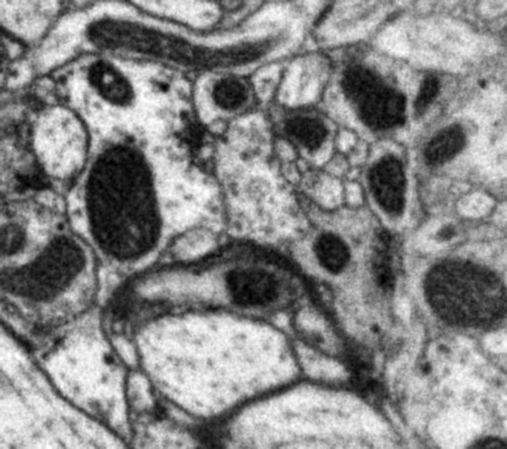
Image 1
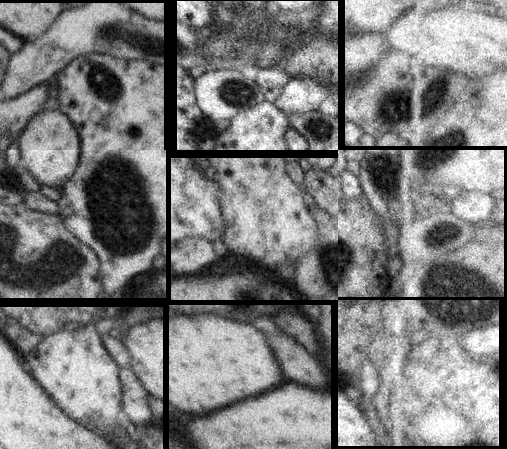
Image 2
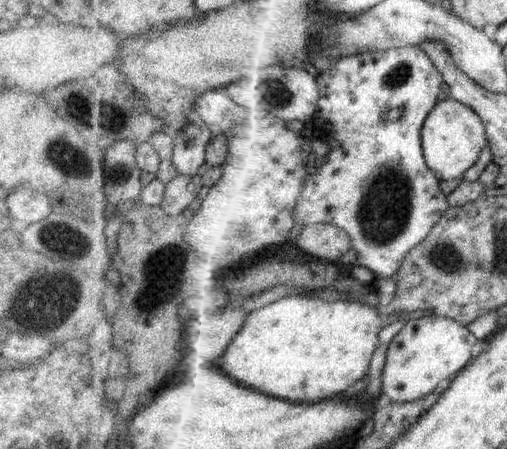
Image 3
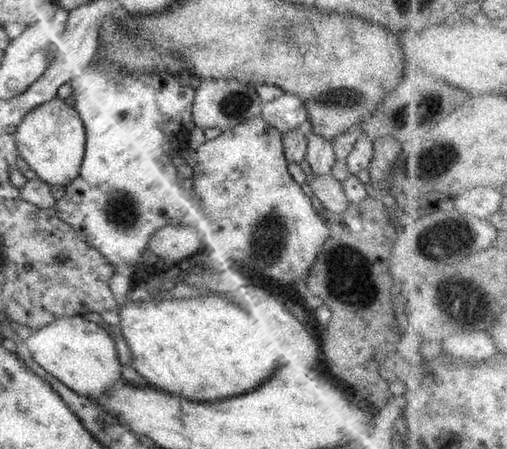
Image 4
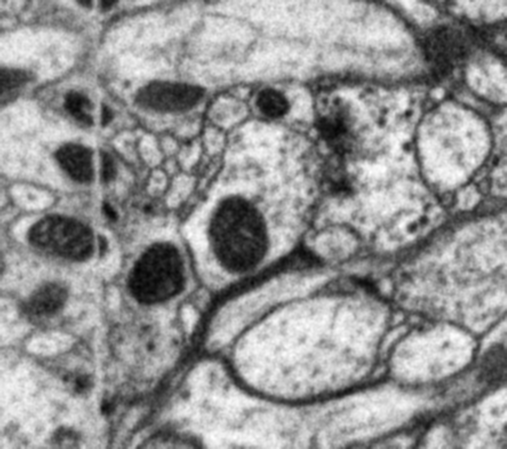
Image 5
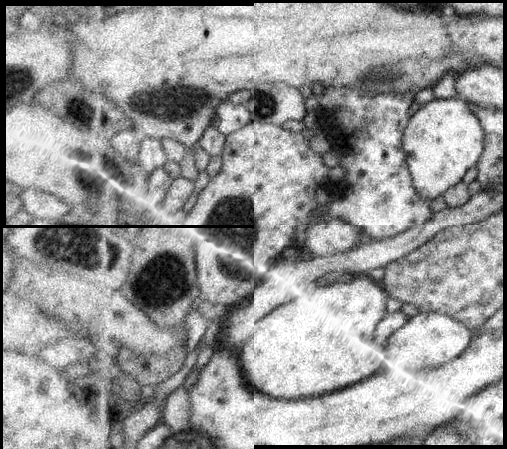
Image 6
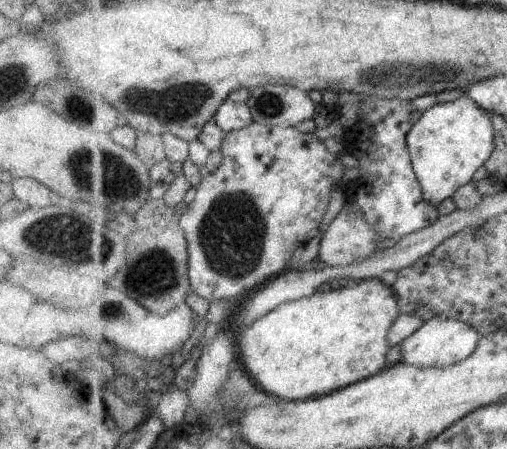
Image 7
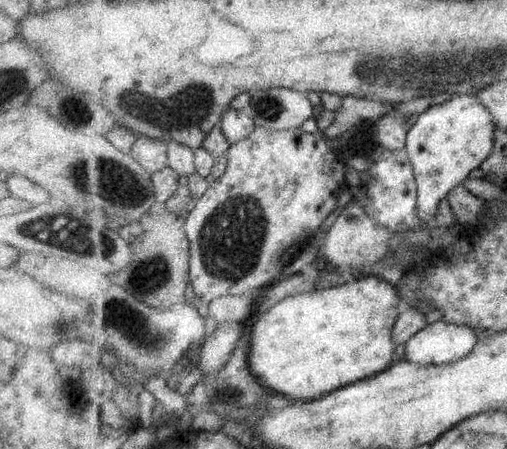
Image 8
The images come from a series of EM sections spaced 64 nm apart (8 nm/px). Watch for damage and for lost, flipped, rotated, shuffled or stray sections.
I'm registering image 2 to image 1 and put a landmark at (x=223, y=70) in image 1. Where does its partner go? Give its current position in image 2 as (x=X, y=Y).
(x=226, y=69)

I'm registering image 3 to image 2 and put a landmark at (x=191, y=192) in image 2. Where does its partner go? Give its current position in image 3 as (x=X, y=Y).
(x=321, y=184)

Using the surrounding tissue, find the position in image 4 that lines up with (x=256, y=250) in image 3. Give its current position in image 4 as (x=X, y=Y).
(x=254, y=259)

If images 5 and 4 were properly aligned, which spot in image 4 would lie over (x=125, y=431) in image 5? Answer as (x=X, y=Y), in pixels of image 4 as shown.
(x=383, y=435)

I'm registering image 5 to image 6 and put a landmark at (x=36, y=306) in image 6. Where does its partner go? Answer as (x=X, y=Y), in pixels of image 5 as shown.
(x=29, y=300)

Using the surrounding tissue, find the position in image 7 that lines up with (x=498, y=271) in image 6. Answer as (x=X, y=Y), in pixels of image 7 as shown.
(x=506, y=278)

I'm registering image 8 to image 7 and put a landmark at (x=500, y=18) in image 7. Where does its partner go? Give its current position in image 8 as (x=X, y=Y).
(x=506, y=15)

